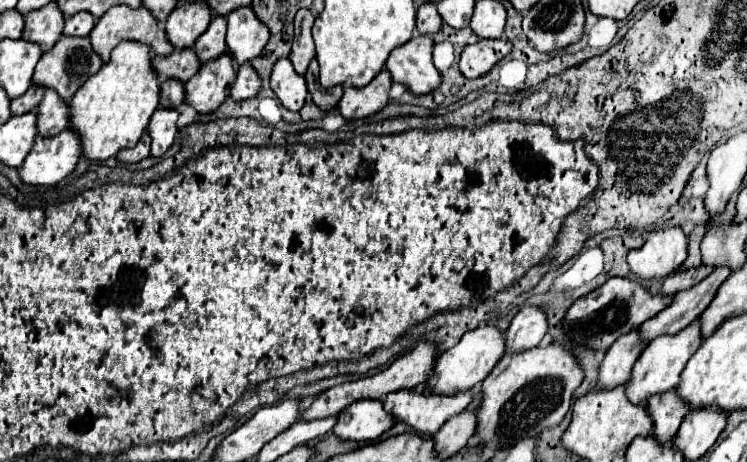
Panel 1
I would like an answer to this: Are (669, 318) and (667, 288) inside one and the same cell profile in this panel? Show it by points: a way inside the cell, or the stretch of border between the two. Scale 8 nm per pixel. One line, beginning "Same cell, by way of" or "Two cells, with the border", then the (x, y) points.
Two cells, with the border (673, 296), (697, 285), (708, 277), (715, 268)

